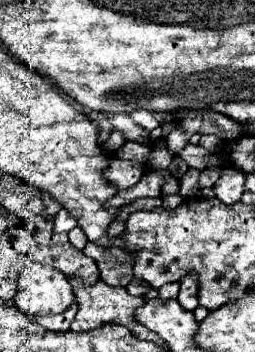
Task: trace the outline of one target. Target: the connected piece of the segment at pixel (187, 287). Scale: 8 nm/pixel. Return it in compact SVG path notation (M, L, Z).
M187 274L183 278L183 282L179 282L179 284L181 284L181 292L179 292L177 300L185 310L193 312L199 306L199 302L197 302L197 274Z

